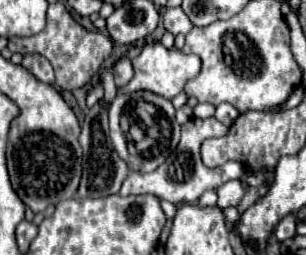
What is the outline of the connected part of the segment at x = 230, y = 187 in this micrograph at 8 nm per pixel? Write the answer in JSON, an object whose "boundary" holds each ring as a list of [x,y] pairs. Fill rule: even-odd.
{"boundary":[[[233,179],[233,181],[223,183],[223,185],[217,189],[217,195],[219,195],[217,205],[219,205],[221,209],[225,209],[225,207],[231,207],[231,205],[237,205],[237,203],[243,199],[245,187],[243,187],[243,183],[241,183],[239,179]]]}

